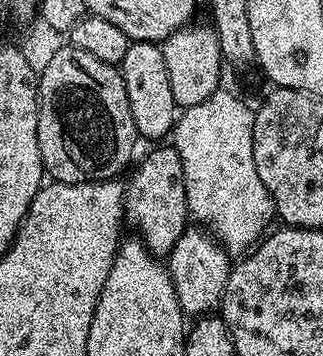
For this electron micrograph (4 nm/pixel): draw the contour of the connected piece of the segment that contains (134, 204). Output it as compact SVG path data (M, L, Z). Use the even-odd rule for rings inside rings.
M153 147L149 154L136 162L137 170L133 173L133 178L127 181L125 185L125 214L124 220L129 221L138 229L140 236L146 242L166 241L172 243L179 239L179 235L183 235L183 231L187 228L187 222L190 220L191 210L189 207L189 197L185 194L185 180L183 179L183 163L179 159L177 150L172 147L166 149L157 149L161 147Z

